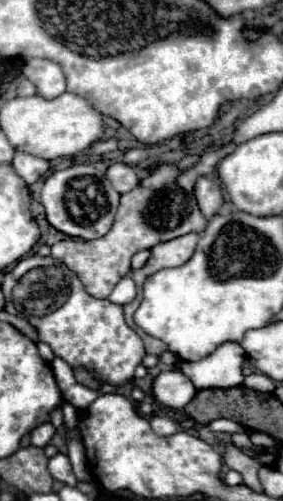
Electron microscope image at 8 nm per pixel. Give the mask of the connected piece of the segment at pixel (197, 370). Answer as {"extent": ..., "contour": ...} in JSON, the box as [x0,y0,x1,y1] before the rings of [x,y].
{"extent":[180,341,244,391],"contour":[[[228,341],[220,345],[210,357],[202,361],[182,361],[180,371],[192,381],[192,385],[199,391],[208,388],[231,388],[244,383],[244,349],[240,343]]]}

